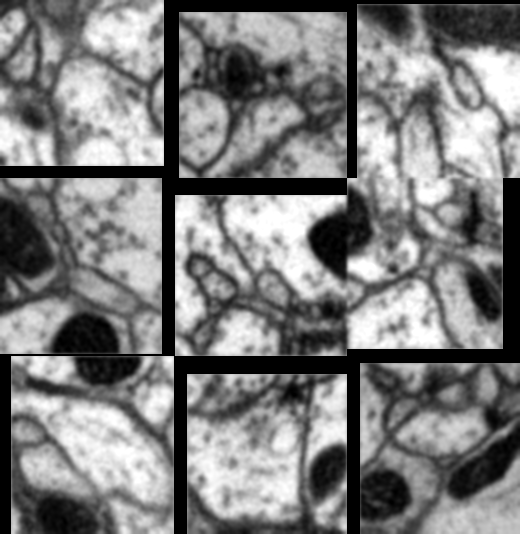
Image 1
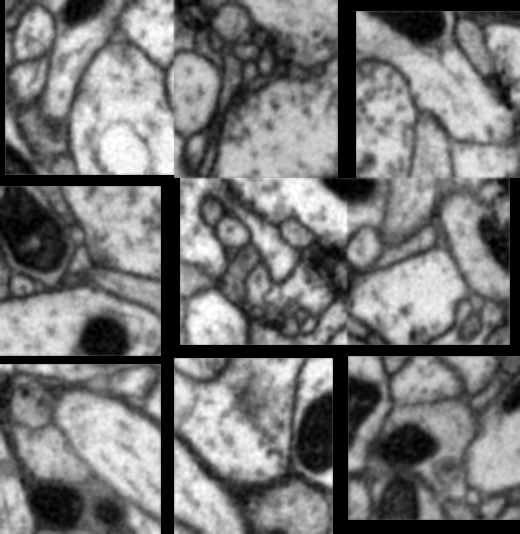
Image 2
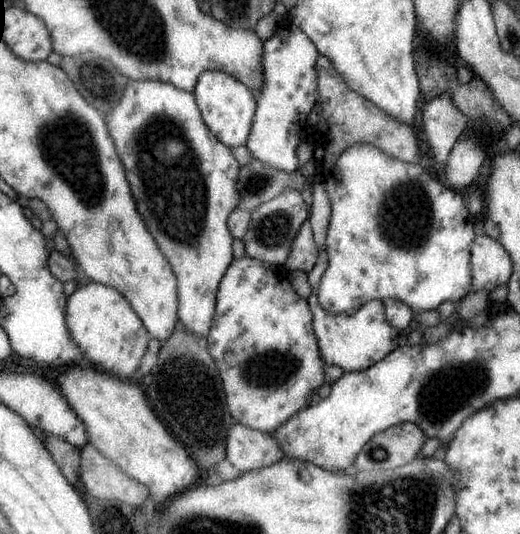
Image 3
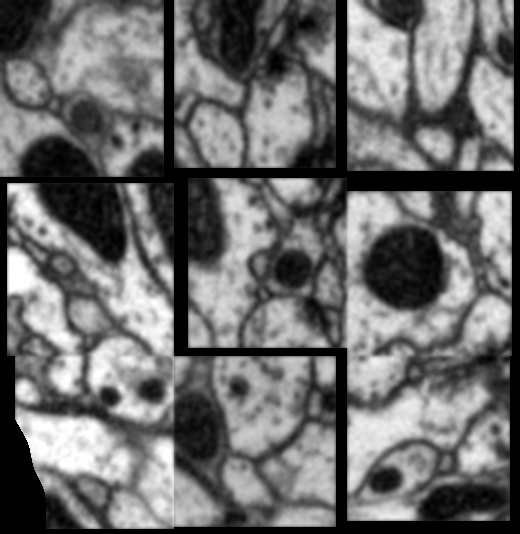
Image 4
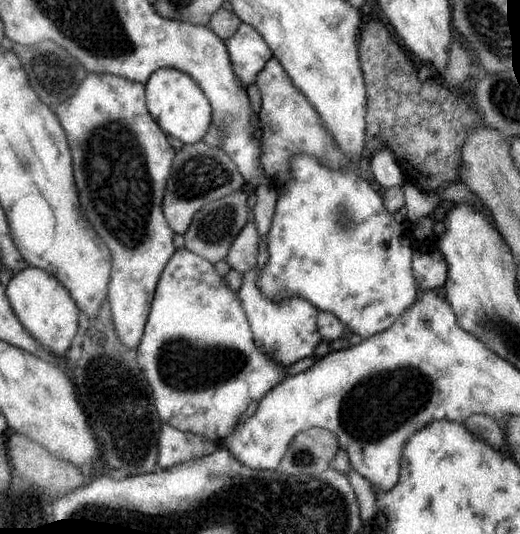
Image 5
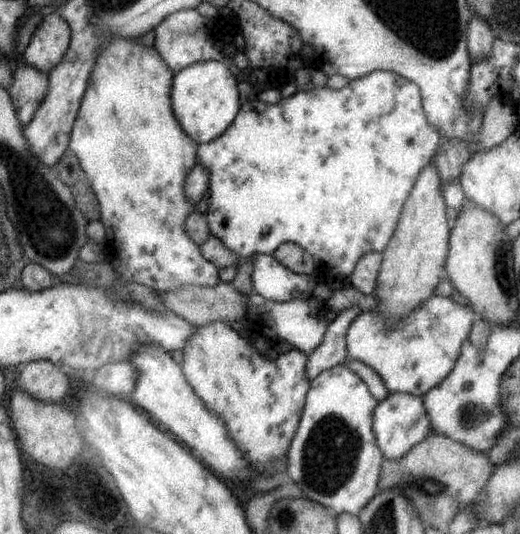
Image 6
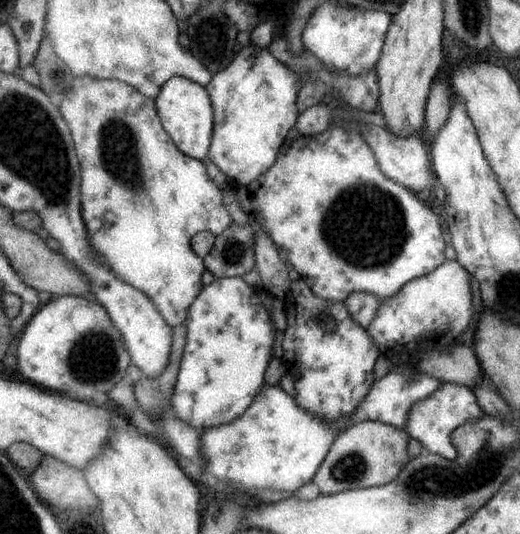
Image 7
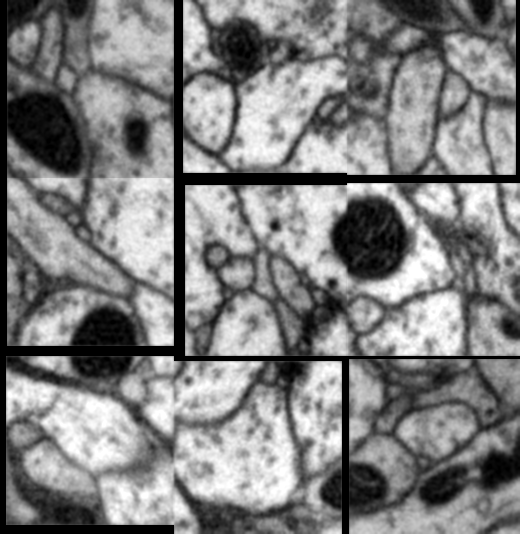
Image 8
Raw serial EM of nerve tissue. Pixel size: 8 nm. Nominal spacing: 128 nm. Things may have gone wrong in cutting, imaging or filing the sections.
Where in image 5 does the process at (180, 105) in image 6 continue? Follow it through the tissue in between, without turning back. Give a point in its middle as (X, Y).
(177, 103)

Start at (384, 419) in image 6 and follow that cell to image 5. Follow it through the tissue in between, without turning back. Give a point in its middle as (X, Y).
(462, 511)

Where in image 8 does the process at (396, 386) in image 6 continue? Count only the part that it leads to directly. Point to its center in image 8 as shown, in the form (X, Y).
(429, 335)

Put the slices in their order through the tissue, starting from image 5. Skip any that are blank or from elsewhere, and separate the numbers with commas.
5, 3, 4, 7, 8, 1, 2, 6

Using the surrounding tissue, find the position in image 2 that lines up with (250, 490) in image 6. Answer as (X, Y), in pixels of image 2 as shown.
(250, 478)

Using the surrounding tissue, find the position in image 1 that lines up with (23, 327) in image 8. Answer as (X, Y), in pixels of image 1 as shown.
(5, 335)

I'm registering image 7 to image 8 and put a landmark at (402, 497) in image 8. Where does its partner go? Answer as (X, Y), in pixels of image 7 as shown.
(402, 480)

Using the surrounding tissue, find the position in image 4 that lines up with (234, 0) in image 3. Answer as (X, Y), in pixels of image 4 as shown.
(229, 33)

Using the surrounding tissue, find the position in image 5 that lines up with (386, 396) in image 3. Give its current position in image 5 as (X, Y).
(313, 402)

